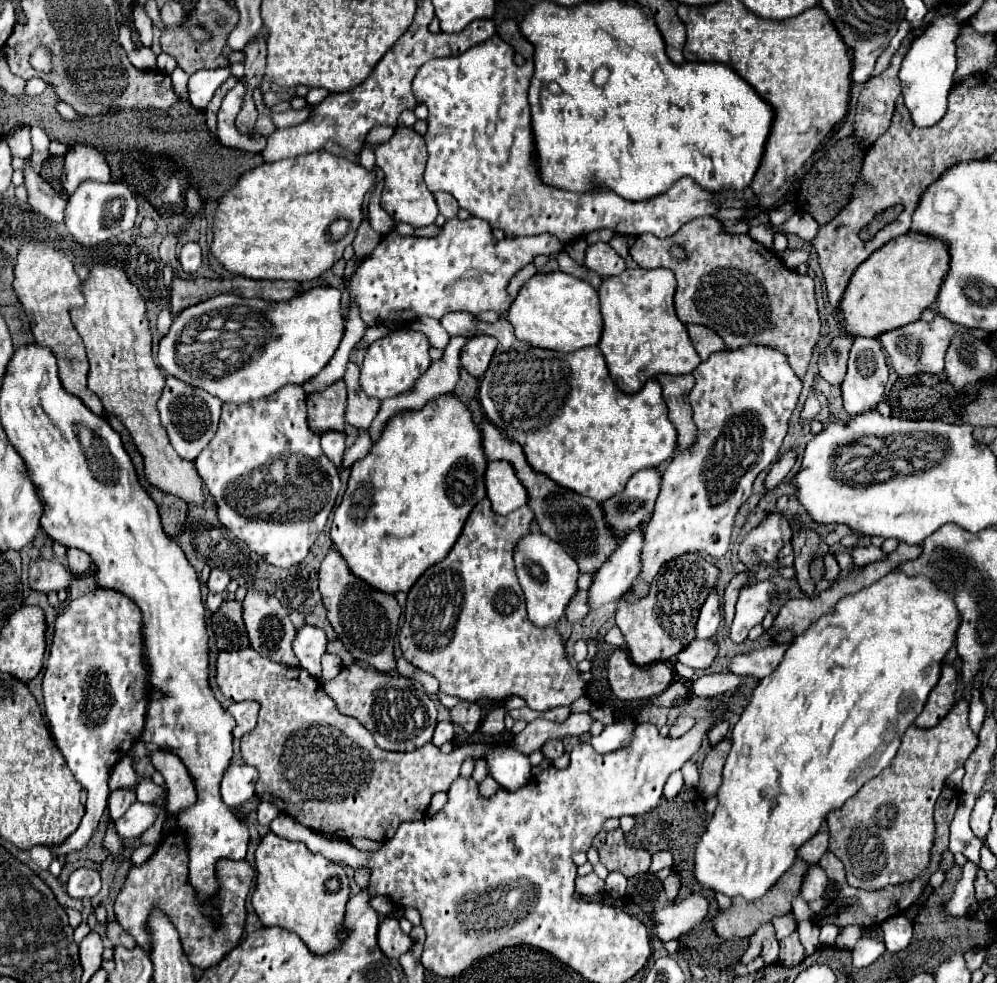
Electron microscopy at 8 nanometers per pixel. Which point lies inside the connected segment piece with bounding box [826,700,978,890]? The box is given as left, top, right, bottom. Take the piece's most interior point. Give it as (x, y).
(884, 835)

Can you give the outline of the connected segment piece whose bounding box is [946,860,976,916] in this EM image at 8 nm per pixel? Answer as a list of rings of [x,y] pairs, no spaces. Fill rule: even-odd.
[[[966,862],[964,864],[964,872],[962,872],[962,880],[956,884],[956,892],[952,896],[952,900],[946,904],[946,910],[952,914],[952,916],[962,916],[968,912],[970,904],[974,904],[974,876],[976,876],[976,870],[974,870],[976,862]]]

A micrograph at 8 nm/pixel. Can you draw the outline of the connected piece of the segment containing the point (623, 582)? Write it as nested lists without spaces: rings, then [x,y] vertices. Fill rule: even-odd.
[[[638,526],[638,530],[632,530],[626,538],[622,538],[622,542],[610,554],[606,564],[602,564],[588,592],[590,610],[596,610],[606,602],[618,600],[622,592],[626,592],[632,586],[634,578],[642,568],[642,548],[644,548],[642,536],[644,528]]]

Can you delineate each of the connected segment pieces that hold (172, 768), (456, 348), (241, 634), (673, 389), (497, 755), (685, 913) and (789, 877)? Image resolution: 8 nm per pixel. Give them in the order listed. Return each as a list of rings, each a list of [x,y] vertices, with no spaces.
[[[154,752],[152,754],[154,768],[164,776],[166,786],[168,786],[168,800],[166,800],[166,810],[168,814],[180,814],[188,810],[196,800],[196,788],[194,780],[184,766],[184,762],[174,756],[172,752]]]
[[[454,336],[454,338],[450,338],[450,344],[444,348],[444,356],[430,364],[430,368],[416,380],[416,384],[410,392],[382,402],[378,416],[374,418],[374,422],[370,426],[370,430],[374,430],[374,440],[378,440],[382,428],[390,416],[394,416],[402,410],[422,408],[428,400],[440,396],[440,394],[448,394],[456,388],[456,384],[460,380],[460,372],[462,372],[458,354],[460,354],[460,336]]]
[[[232,600],[232,602],[222,602],[222,606],[212,614],[210,626],[214,630],[216,646],[220,650],[240,650],[248,648],[248,634],[242,622],[242,604]]]
[[[660,374],[656,376],[656,380],[662,384],[670,422],[678,430],[678,446],[686,448],[696,438],[696,426],[692,422],[692,408],[688,402],[688,394],[694,386],[694,376],[692,374],[682,374],[682,376]]]
[[[496,750],[486,756],[490,774],[498,780],[502,788],[518,790],[526,786],[530,780],[530,760],[524,754],[518,754],[514,750]]]
[[[690,894],[686,900],[678,904],[668,904],[666,908],[656,910],[652,920],[656,924],[658,938],[662,942],[668,942],[700,926],[706,914],[708,914],[708,902],[704,900],[704,896]]]
[[[796,858],[794,866],[778,880],[778,886],[774,886],[774,890],[770,890],[770,894],[766,894],[766,898],[760,898],[758,902],[742,902],[742,898],[734,898],[730,910],[724,910],[716,916],[714,920],[714,930],[720,938],[724,940],[740,940],[740,938],[750,938],[762,924],[772,922],[772,918],[776,916],[790,916],[792,914],[792,900],[800,894],[804,876],[808,872],[810,864],[802,858]]]

